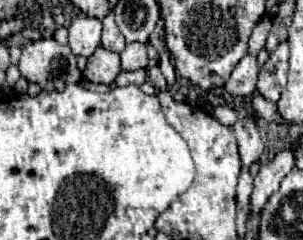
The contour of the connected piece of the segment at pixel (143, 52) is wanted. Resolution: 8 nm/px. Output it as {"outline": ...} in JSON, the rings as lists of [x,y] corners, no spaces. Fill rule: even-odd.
{"outline":[[[131,42],[121,52],[121,68],[123,70],[147,68],[147,62],[149,62],[149,58],[147,58],[147,44],[143,44],[143,42]]]}

